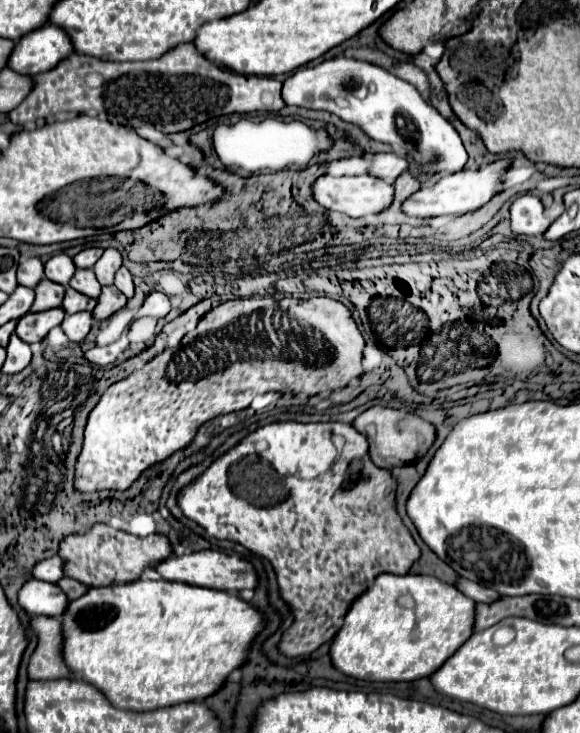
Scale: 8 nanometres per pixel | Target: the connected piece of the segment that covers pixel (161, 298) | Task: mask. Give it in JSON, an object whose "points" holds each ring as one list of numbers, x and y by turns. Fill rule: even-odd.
{"points":[[150,292,138,312,140,312,142,316,154,316,154,318,166,316,166,314,170,312,168,296,166,296,164,292]]}

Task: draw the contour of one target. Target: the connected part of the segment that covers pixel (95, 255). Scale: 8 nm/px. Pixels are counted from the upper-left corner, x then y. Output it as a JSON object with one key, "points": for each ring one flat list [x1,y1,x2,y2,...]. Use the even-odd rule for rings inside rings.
{"points":[[86,248,74,256,74,264,78,268,92,268,98,262,98,258,102,256,102,252,104,252,102,248]]}

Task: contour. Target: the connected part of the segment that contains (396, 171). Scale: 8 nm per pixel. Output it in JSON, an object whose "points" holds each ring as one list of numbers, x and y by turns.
{"points":[[376,154,374,156,374,164,370,174,382,178,382,180,396,180,402,172,406,172,411,166,412,158,408,156,402,157,396,154]]}

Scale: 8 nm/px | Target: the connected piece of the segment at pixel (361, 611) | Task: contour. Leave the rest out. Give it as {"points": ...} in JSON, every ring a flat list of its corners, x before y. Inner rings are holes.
{"points":[[380,574,372,588,368,588,350,608,344,618,342,630,332,640,330,656,332,664,354,678,368,682,412,682,428,678,438,670,448,656,452,656,472,634,472,618,476,612,476,602,460,594,456,586,442,582,426,574]]}

